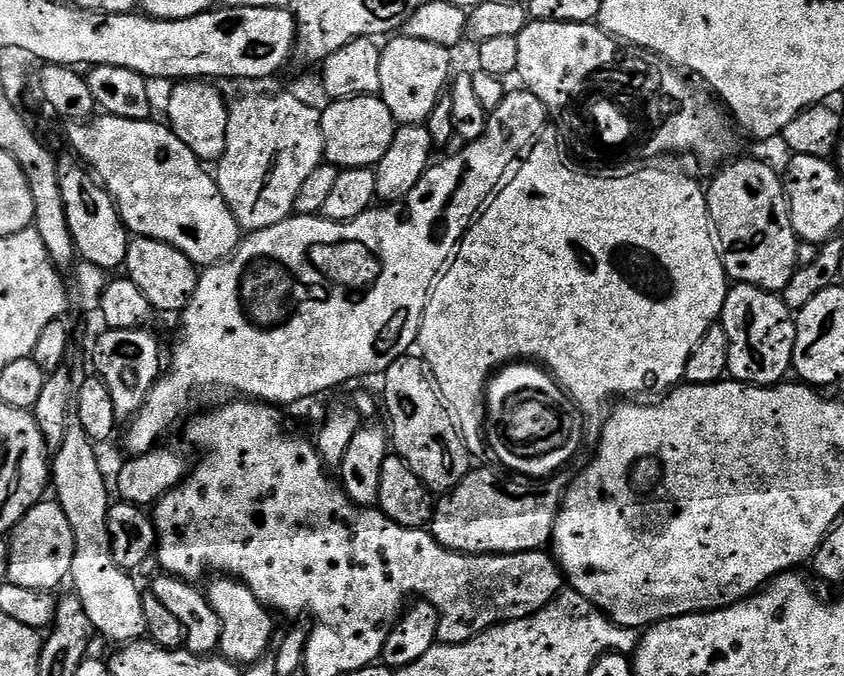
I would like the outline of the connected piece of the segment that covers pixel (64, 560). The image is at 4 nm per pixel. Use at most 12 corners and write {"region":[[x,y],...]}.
{"region":[[59,504],[12,529],[7,583],[52,592],[71,577],[74,530]]}

